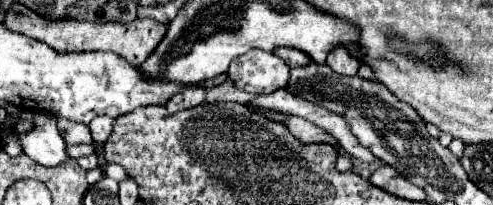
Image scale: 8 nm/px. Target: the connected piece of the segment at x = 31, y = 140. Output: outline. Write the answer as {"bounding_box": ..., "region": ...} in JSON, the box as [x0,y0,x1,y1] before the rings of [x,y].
{"bounding_box":[18,113,68,167],"region":[[[34,113],[34,127],[28,133],[18,135],[22,153],[26,153],[32,161],[54,167],[68,159],[66,153],[66,141],[56,129],[56,117],[44,115],[44,113]]]}

